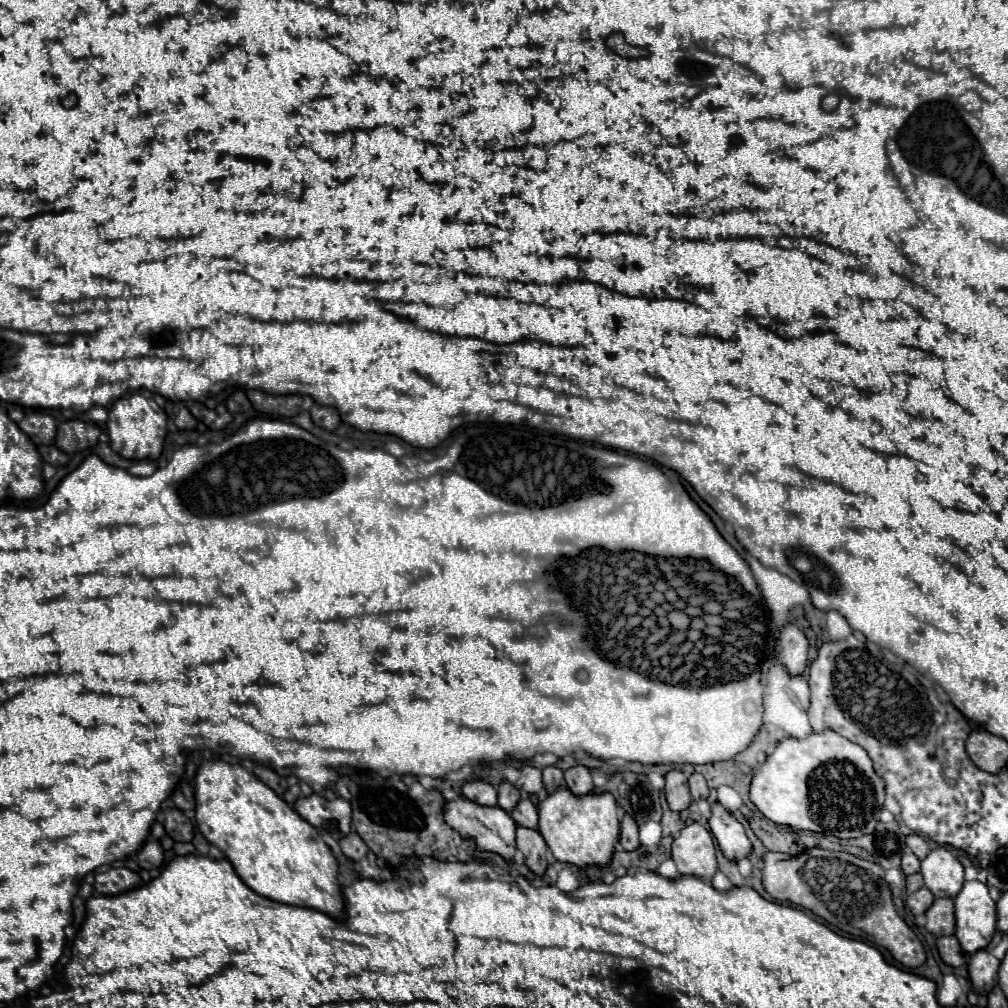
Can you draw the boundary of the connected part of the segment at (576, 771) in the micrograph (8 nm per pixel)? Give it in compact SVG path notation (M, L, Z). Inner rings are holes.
M572 766L564 772L566 784L574 794L586 794L594 790L592 784L592 770L588 766Z

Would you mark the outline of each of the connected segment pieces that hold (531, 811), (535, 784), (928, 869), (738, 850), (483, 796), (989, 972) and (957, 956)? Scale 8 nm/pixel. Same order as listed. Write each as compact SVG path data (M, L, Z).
M520 798L520 802L512 810L512 818L516 824L522 824L526 828L538 826L538 810L530 798Z
M524 764L520 768L520 780L516 780L516 788L522 788L528 794L538 794L542 790L542 770L534 768L530 764Z
M946 848L932 850L924 860L920 868L924 876L926 888L938 898L938 896L956 896L962 890L964 884L964 866L960 860Z
M720 802L712 804L712 816L710 816L708 824L710 824L710 832L718 840L726 858L738 860L740 856L750 854L752 844L744 832L744 826Z
M474 780L474 782L466 782L462 786L462 794L478 804L486 804L486 806L494 806L496 804L496 788L490 782L484 780Z
M978 950L970 956L968 974L976 992L988 994L994 988L998 966L1000 966L1000 960L988 950Z
M940 936L936 940L936 946L938 946L938 952L940 952L940 958L948 964L948 966L962 966L966 964L966 956L960 948L960 942L956 936Z

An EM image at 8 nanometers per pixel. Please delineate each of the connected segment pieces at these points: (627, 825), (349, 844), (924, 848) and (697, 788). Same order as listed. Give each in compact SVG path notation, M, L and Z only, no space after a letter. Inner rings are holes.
M626 812L620 820L620 848L624 850L636 850L640 846L638 842L638 824L636 820Z
M352 830L348 836L344 836L342 840L340 840L340 848L342 848L342 852L348 856L348 858L352 858L352 860L360 860L362 856L366 856L366 852L368 852L368 846L364 844L364 840L358 836L358 832L356 830Z
M910 834L908 838L906 838L906 846L922 860L926 854L928 854L928 850L930 850L930 846L928 846L928 842L920 836L920 834Z
M690 774L690 778L688 778L688 782L690 782L690 792L692 792L692 798L694 800L698 800L698 798L708 798L708 784L706 784L706 778L702 776L702 774Z

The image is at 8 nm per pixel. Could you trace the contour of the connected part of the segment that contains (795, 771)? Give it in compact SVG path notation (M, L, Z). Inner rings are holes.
M826 728L824 732L812 732L806 738L788 736L780 740L776 750L754 772L750 786L750 800L772 822L786 824L796 830L820 832L826 836L846 840L874 832L874 828L878 826L880 810L884 806L884 798L886 798L886 784L882 776L878 776L878 772L874 770L874 762L870 760L868 752L860 744L850 742L848 738L840 736L830 728Z

